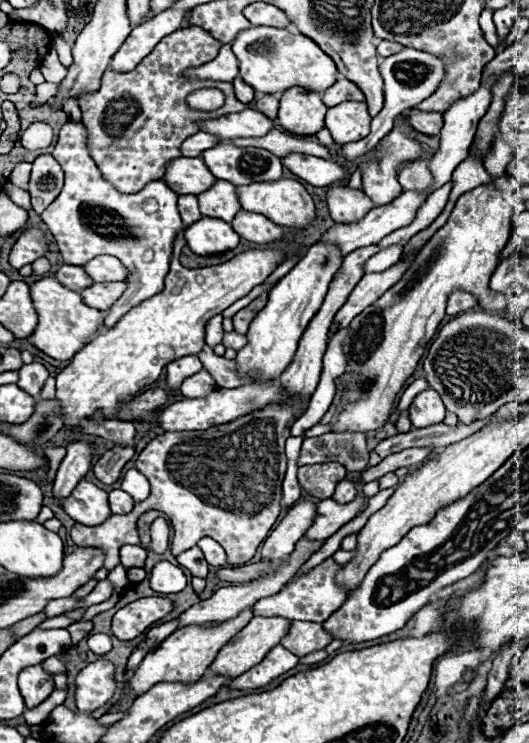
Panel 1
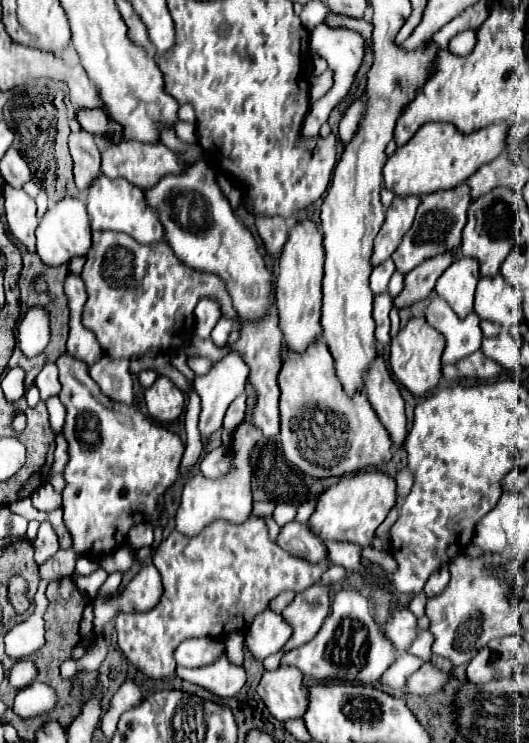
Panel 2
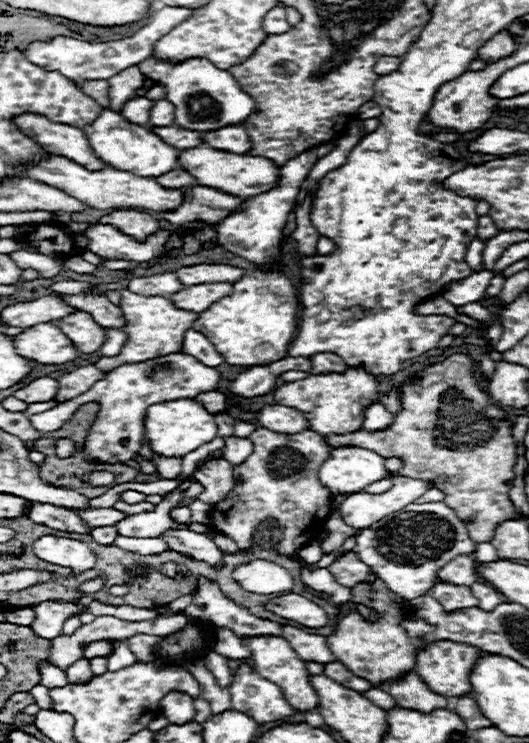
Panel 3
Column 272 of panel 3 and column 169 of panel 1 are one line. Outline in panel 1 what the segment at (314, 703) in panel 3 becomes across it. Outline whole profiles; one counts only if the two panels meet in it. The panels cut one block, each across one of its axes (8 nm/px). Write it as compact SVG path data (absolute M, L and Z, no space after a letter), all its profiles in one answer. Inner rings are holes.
M244 610L240 616L222 622L218 626L210 626L210 628L200 628L200 626L186 626L176 630L172 636L168 636L168 640L164 640L156 650L148 652L144 656L144 660L140 662L138 670L134 672L134 676L128 682L128 690L130 696L140 696L144 692L148 692L148 688L164 682L164 680L184 680L184 682L192 682L192 680L200 680L200 676L208 670L208 666L212 664L212 660L216 658L218 650L232 638L236 636L236 632L240 632L240 628L244 628L244 624L248 624L248 620L252 620L252 610Z

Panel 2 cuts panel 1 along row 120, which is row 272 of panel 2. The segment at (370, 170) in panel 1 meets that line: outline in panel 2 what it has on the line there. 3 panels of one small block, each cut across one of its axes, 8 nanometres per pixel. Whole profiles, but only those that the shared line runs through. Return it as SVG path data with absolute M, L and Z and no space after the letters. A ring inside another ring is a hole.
M464 184L450 188L450 190L438 190L428 196L422 196L422 204L418 208L418 214L414 218L412 228L406 232L404 240L400 242L400 246L392 254L396 270L402 274L408 274L426 258L442 254L444 250L460 248L462 228L466 226L468 206L470 206L470 198L468 198L468 190L464 190Z

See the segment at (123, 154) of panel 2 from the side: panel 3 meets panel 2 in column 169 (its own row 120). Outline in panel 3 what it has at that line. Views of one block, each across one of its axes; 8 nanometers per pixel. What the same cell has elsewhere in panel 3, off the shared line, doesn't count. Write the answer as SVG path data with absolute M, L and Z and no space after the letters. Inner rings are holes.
M168 100L154 102L154 106L150 110L148 124L154 124L154 126L170 126L170 124L174 124L174 106Z

